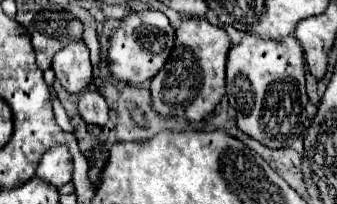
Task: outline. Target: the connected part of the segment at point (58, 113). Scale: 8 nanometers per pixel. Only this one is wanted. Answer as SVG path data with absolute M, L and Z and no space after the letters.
M50 86L50 94L57 124L60 126L60 128L62 128L62 130L74 133L75 129L71 125L66 111L64 110L62 104L60 103L56 93L53 91L51 86Z

